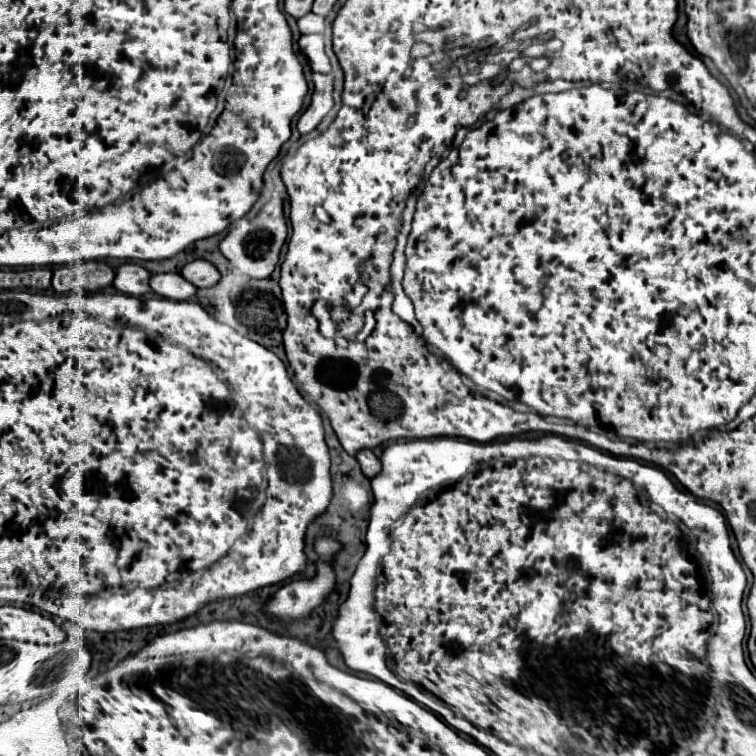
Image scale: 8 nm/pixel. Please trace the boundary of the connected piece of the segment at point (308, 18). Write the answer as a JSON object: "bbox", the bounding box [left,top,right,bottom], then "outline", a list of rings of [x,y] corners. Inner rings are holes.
{"bbox":[298,13,324,35],"outline":[[[308,13],[302,19],[298,19],[298,27],[300,27],[302,35],[306,35],[306,33],[322,33],[324,31],[324,17]]]}

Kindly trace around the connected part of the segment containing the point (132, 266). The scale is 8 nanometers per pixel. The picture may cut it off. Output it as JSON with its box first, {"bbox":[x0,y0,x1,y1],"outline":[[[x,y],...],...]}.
{"bbox":[114,263,150,297],"outline":[[[124,263],[116,269],[116,279],[114,287],[120,293],[142,297],[150,293],[150,271],[136,263]]]}

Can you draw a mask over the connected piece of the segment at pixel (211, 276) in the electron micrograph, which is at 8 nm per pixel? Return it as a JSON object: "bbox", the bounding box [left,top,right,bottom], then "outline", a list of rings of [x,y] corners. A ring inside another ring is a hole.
{"bbox":[180,259,222,289],"outline":[[[204,259],[190,261],[180,273],[182,273],[182,277],[186,277],[190,283],[194,283],[200,289],[214,287],[214,283],[218,283],[218,279],[222,277],[220,271],[216,269],[216,265],[210,261],[204,261]]]}

